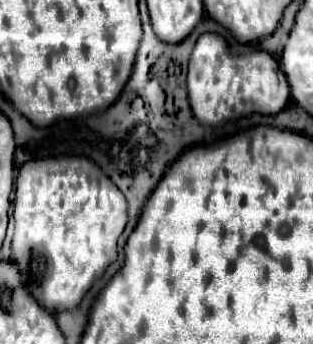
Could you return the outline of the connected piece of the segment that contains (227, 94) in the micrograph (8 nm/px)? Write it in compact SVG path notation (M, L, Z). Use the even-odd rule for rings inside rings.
M204 33L196 43L188 65L188 99L192 99L192 113L202 125L218 125L252 113L278 115L290 99L290 89L272 55L254 51L250 55L234 57L220 35Z

